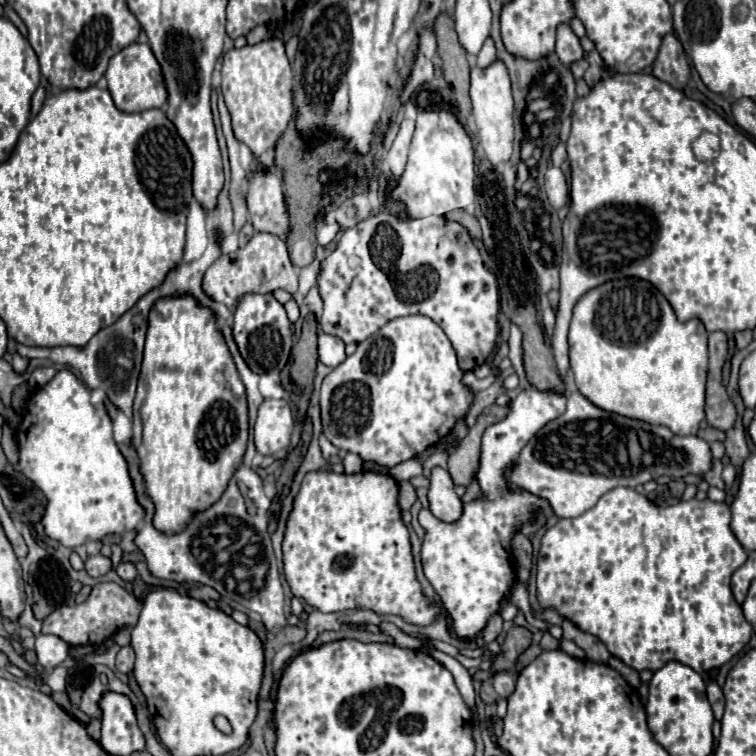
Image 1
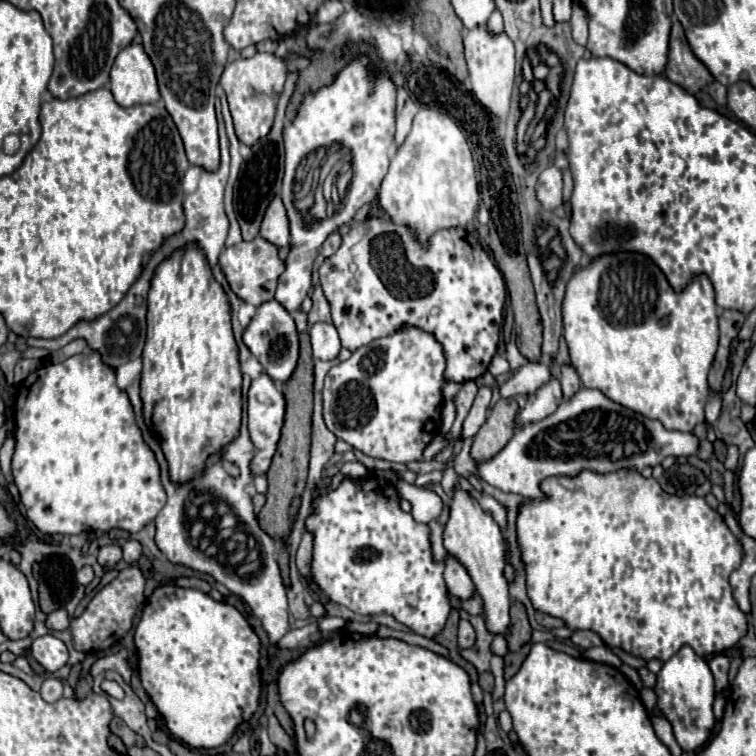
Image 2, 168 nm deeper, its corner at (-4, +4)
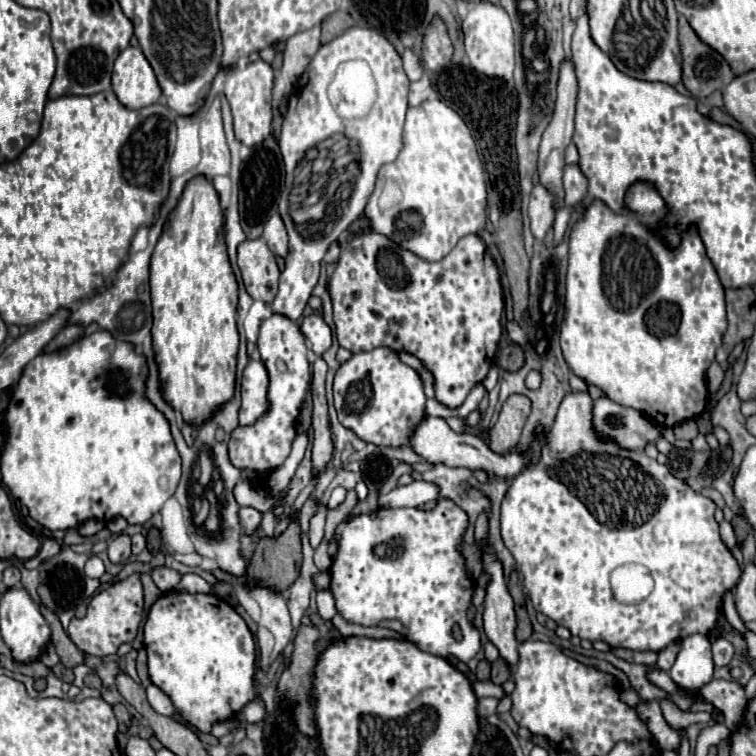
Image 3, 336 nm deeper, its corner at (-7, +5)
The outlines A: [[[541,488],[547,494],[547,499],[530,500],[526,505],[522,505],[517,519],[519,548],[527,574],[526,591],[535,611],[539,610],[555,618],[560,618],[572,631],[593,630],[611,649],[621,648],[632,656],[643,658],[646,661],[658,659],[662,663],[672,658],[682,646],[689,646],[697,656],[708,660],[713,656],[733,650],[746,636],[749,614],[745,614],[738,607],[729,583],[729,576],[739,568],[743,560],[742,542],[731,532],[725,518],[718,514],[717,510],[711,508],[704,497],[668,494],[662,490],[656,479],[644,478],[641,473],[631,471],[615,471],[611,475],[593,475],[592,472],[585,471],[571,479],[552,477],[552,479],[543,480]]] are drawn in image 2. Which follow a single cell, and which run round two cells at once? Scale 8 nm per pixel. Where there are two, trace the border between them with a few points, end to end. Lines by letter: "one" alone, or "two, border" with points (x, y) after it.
A: one

